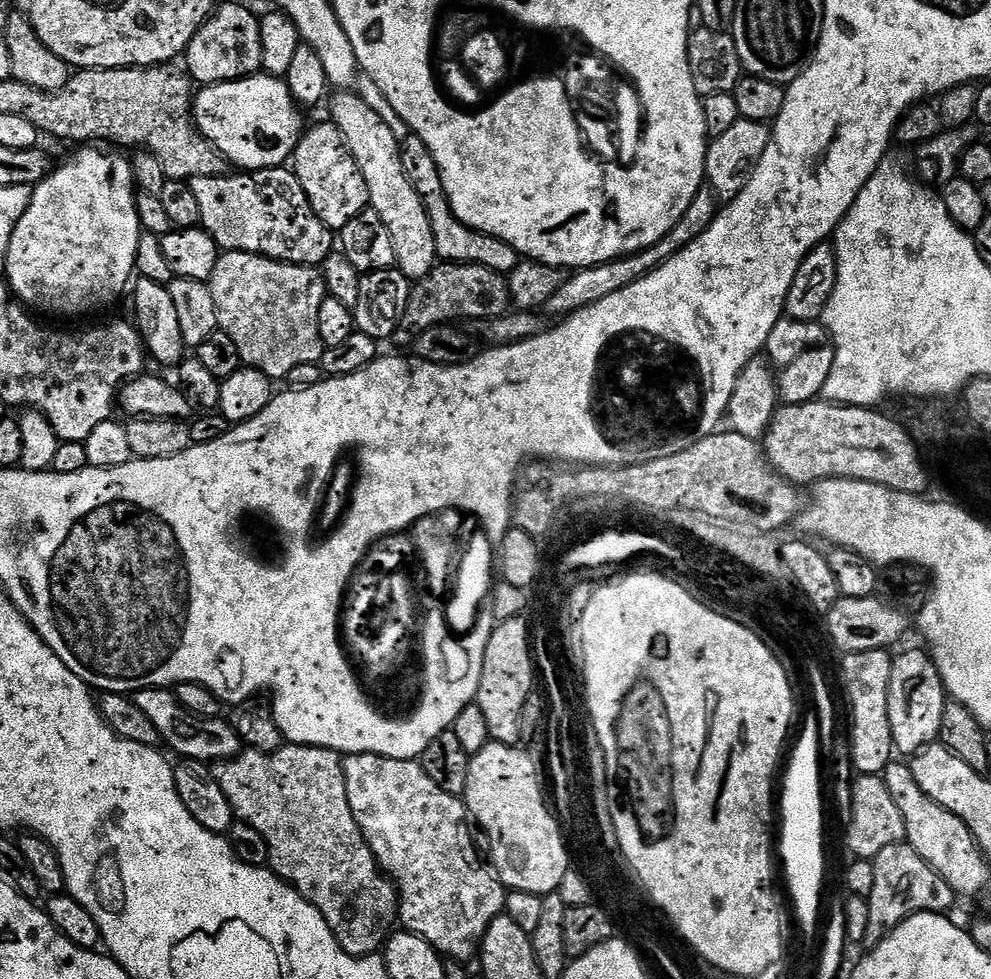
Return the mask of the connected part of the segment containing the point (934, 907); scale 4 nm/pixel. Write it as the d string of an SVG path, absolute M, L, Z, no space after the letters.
M907 842L886 846L882 854L872 860L874 866L874 890L867 896L868 929L864 944L881 944L902 921L919 912L951 913L952 903L958 900L957 894L943 876L929 866Z

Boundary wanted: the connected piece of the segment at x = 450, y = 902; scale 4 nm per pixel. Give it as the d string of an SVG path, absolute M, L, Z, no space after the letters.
M378 754L345 755L344 773L346 774L346 798L350 798L350 810L354 810L354 818L358 822L358 826L362 830L362 834L374 854L374 858L380 863L380 871L396 886L396 891L400 897L398 920L402 925L403 931L421 936L430 946L436 948L444 958L451 958L461 962L468 962L471 956L473 959L479 953L481 944L484 943L486 930L492 925L494 918L498 918L504 912L506 889L499 876L496 875L491 867L485 864L484 868L479 854L476 853L475 846L472 845L472 832L468 829L470 820L463 799L446 794L446 790L442 790L442 786L437 786L431 780L430 774L426 774L426 770L422 770L419 759L399 760L398 758L386 758Z

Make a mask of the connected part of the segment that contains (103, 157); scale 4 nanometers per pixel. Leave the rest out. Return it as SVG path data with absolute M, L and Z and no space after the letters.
M84 146L76 150L68 164L62 165L57 172L56 169L49 171L48 177L33 187L30 206L10 238L3 275L8 275L6 283L13 296L37 313L88 316L91 312L100 312L110 307L124 291L124 295L129 291L136 272L142 229L136 209L138 189L136 177L132 175L132 161L127 155L111 156L96 148L99 147Z

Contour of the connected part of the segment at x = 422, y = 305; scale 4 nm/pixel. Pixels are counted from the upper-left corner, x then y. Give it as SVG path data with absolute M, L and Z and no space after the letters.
M440 262L430 270L430 274L426 274L426 278L411 285L409 301L401 321L398 322L394 340L404 346L411 346L418 338L418 334L439 324L469 322L474 319L494 321L505 315L512 307L512 295L505 273L495 272L477 264Z

